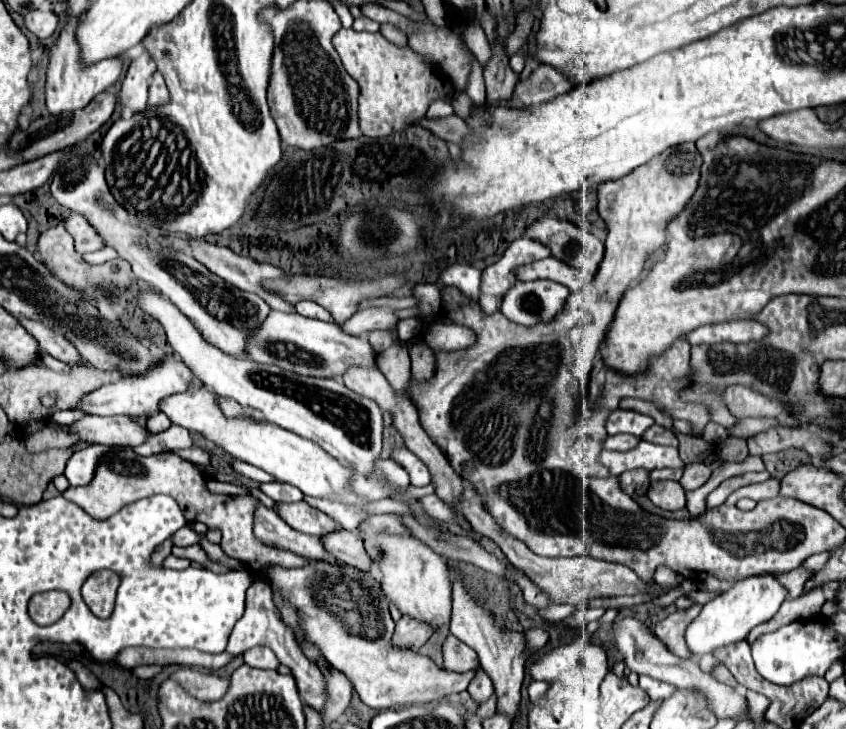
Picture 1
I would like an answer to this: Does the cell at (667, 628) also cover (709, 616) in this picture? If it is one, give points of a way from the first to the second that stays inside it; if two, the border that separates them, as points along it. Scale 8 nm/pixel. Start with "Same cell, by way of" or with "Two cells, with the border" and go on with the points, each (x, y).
Two cells, with the border (693, 658), (685, 642), (685, 632), (688, 625), (700, 614), (703, 606)

